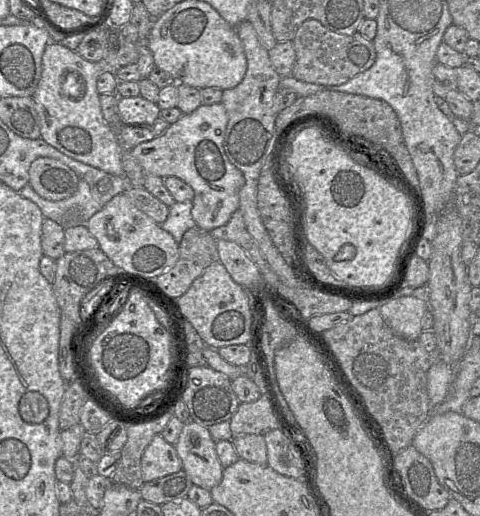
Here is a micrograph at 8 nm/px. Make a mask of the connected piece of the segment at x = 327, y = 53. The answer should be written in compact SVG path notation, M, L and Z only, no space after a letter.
M308 19L300 25L292 42L296 62L291 76L307 83L326 86L344 84L369 69L376 59L373 41L359 32L348 35L336 33L314 19Z

